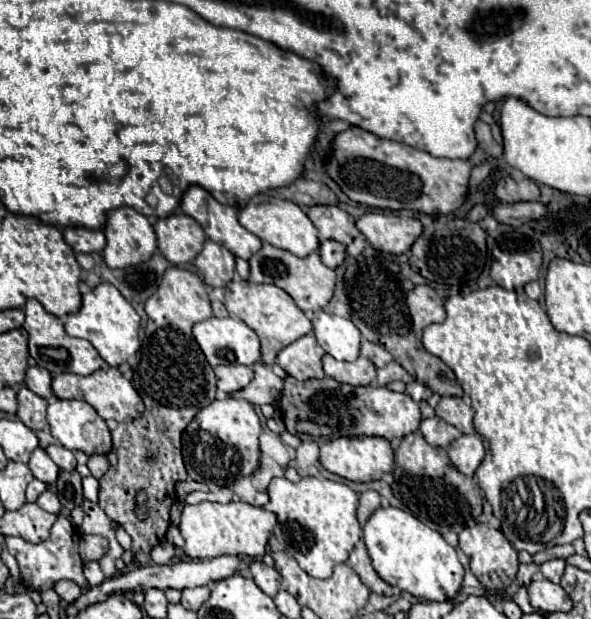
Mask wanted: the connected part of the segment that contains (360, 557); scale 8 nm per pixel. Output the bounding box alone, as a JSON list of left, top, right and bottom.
[347,543,393,597]

